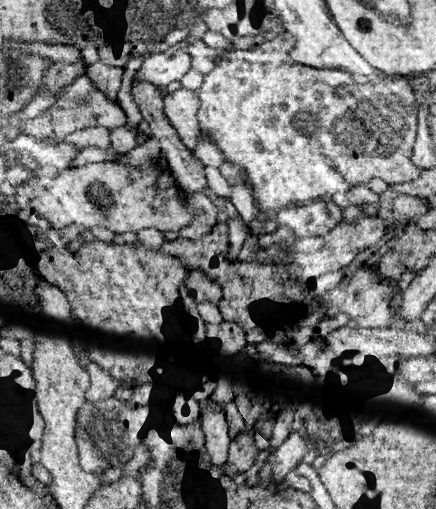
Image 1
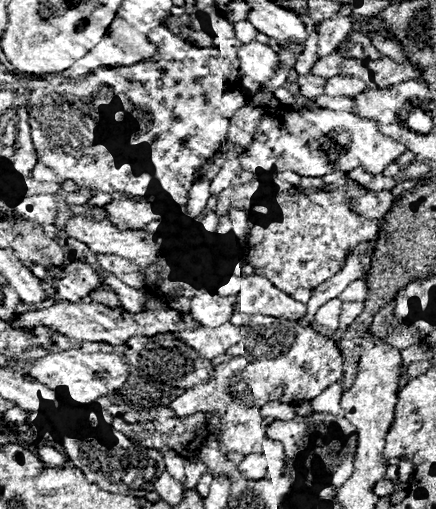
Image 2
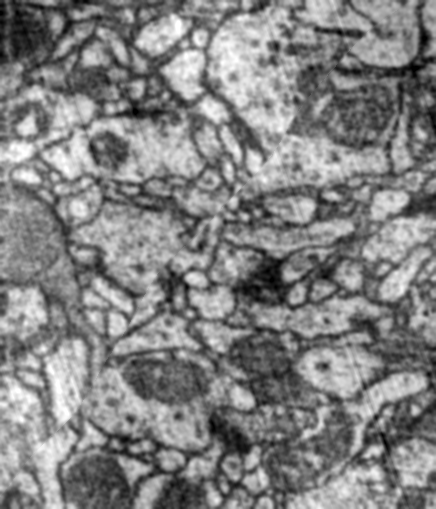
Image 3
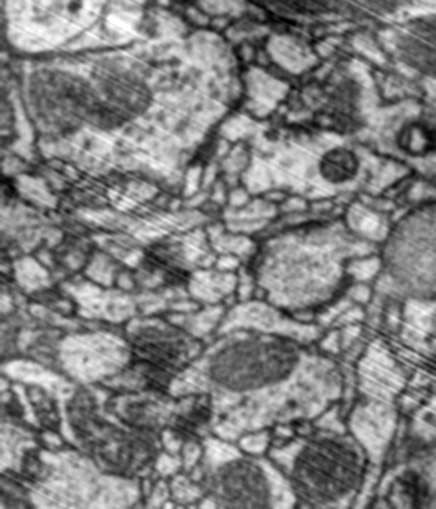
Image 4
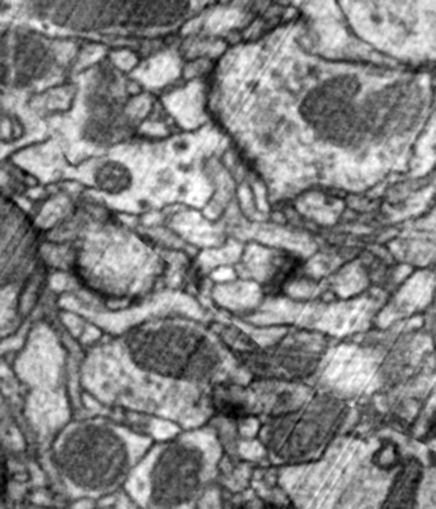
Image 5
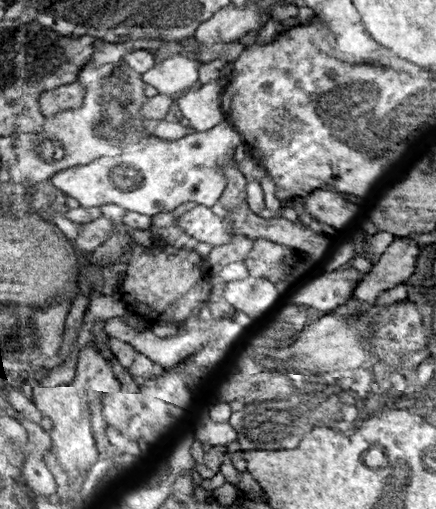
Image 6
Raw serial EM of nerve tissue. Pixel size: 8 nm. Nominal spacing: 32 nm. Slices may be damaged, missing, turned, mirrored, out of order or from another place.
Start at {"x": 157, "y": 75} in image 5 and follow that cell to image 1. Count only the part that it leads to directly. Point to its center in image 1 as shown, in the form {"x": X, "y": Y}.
{"x": 161, "y": 70}

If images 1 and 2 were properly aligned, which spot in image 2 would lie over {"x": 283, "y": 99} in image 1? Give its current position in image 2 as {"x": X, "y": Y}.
{"x": 162, "y": 95}

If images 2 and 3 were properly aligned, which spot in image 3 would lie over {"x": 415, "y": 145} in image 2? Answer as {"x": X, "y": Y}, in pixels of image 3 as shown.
{"x": 29, "y": 151}

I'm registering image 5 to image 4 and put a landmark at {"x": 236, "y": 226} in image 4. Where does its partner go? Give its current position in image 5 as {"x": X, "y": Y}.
{"x": 215, "y": 239}

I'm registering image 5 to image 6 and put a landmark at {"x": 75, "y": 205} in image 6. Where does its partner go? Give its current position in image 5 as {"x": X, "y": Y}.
{"x": 33, "y": 183}

